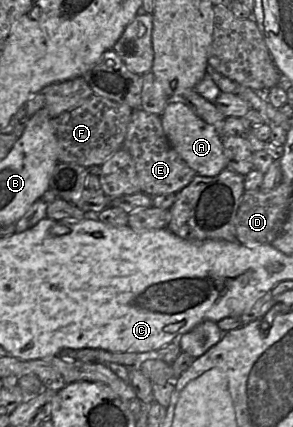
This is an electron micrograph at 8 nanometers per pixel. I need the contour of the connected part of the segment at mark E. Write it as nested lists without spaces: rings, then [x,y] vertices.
[[[135,109],[127,127],[123,148],[133,158],[140,180],[141,192],[151,197],[169,193],[177,194],[196,175],[196,172],[171,146],[164,133],[159,115],[148,113],[142,109]]]

